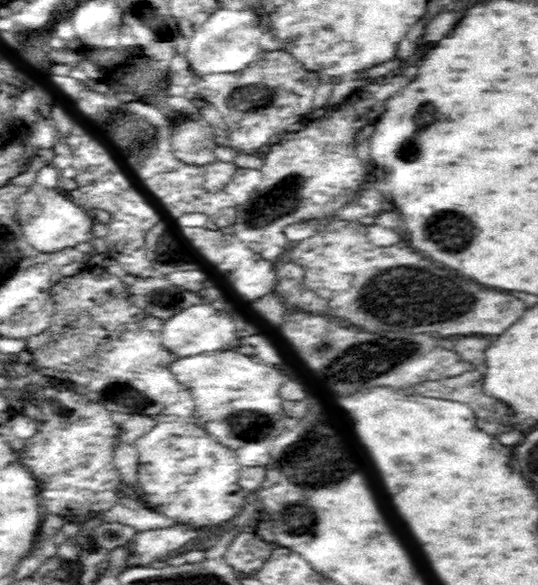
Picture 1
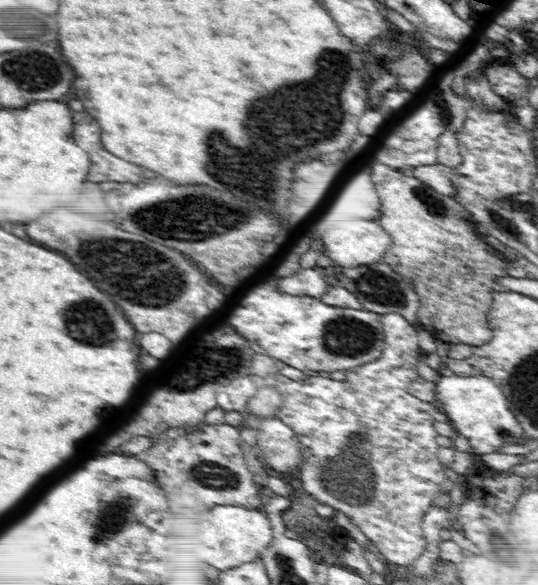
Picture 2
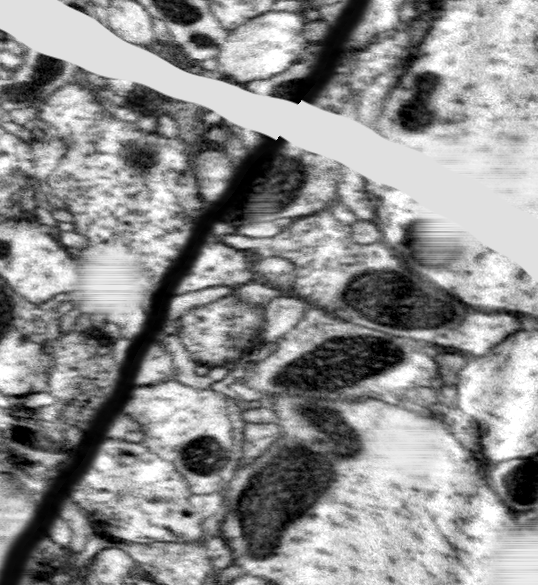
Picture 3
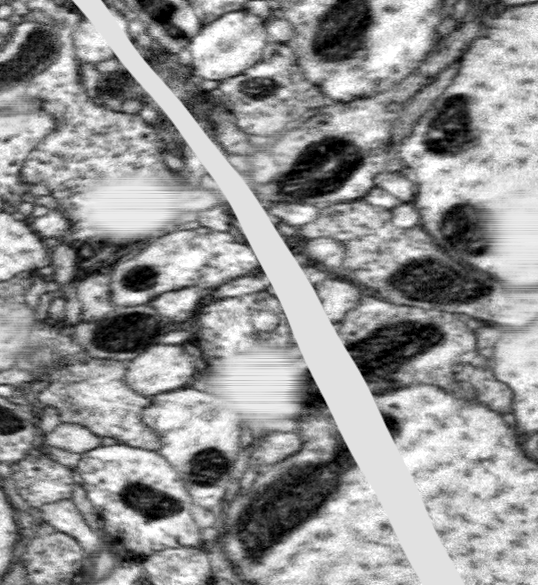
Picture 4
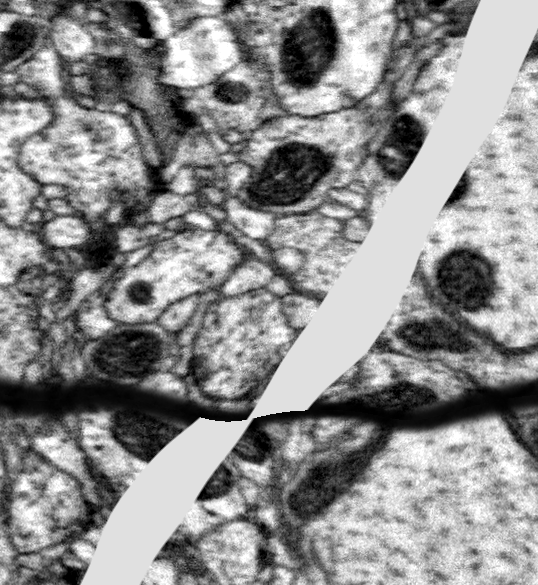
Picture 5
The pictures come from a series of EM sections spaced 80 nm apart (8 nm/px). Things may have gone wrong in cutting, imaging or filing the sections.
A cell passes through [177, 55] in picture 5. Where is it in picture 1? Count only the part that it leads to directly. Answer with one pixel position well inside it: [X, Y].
[227, 42]

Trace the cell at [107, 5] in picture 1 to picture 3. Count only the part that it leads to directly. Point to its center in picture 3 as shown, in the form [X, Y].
[130, 20]

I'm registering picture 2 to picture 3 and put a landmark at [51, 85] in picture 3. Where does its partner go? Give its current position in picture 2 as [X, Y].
[413, 571]

